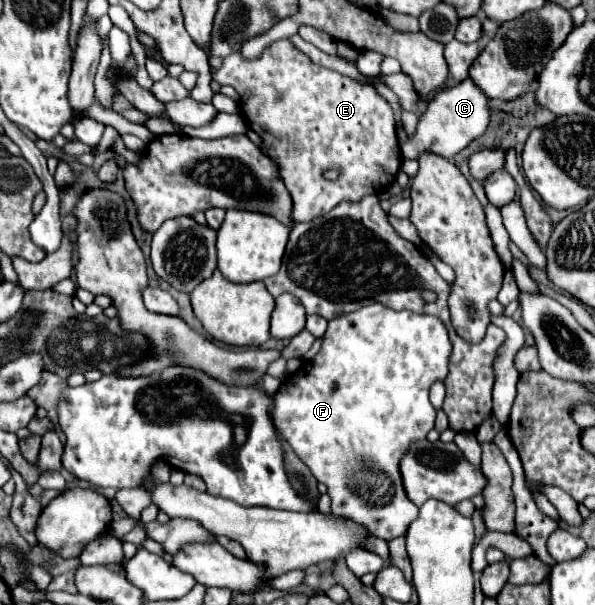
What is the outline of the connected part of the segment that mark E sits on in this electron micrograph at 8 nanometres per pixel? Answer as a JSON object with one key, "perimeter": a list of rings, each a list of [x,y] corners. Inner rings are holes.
{"perimeter":[[[278,40],[262,52],[258,60],[244,60],[238,52],[226,56],[222,66],[214,72],[212,80],[220,86],[232,86],[240,94],[240,112],[248,126],[260,136],[264,154],[274,160],[284,186],[292,196],[292,220],[310,222],[342,202],[360,202],[368,194],[378,194],[382,188],[396,180],[402,164],[402,154],[396,138],[394,112],[388,102],[376,94],[370,84],[362,84],[336,70],[310,62],[310,58],[298,52],[288,40]],[[340,168],[342,176],[336,182],[328,182],[328,194],[324,194],[322,170]]]}

